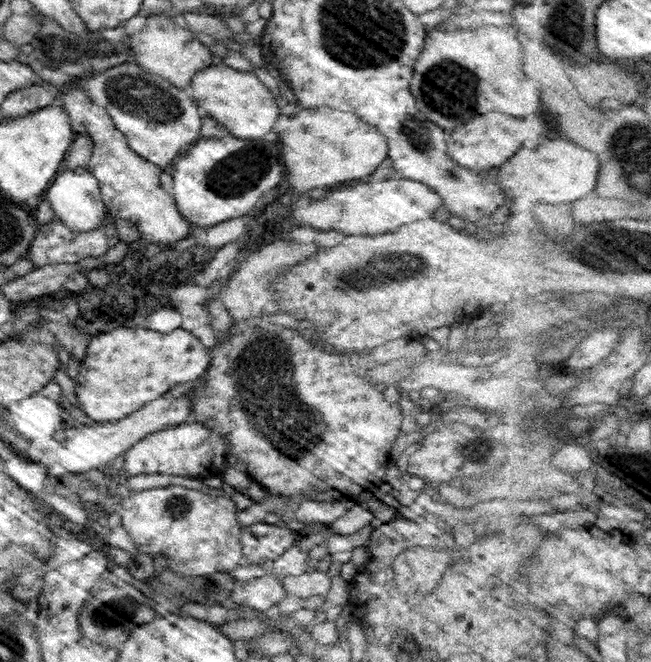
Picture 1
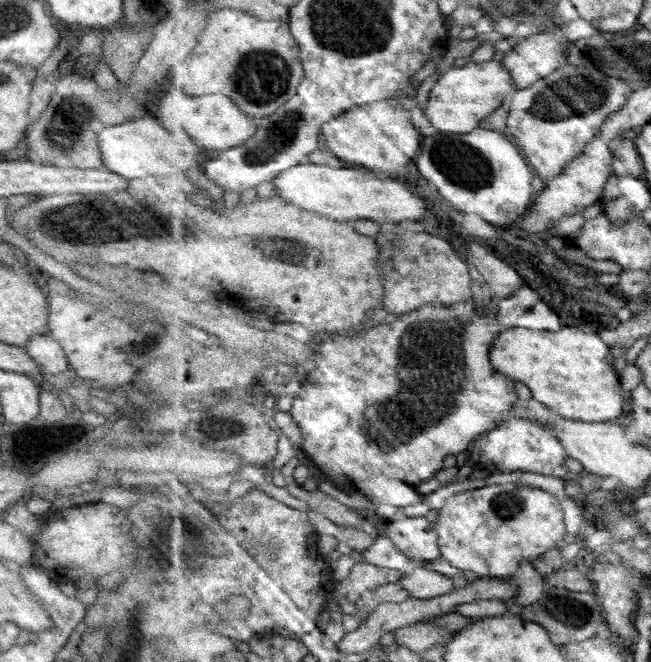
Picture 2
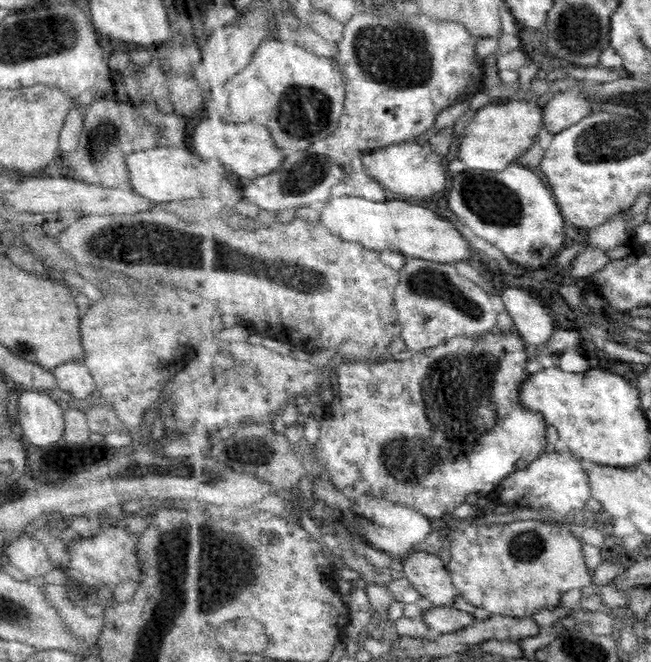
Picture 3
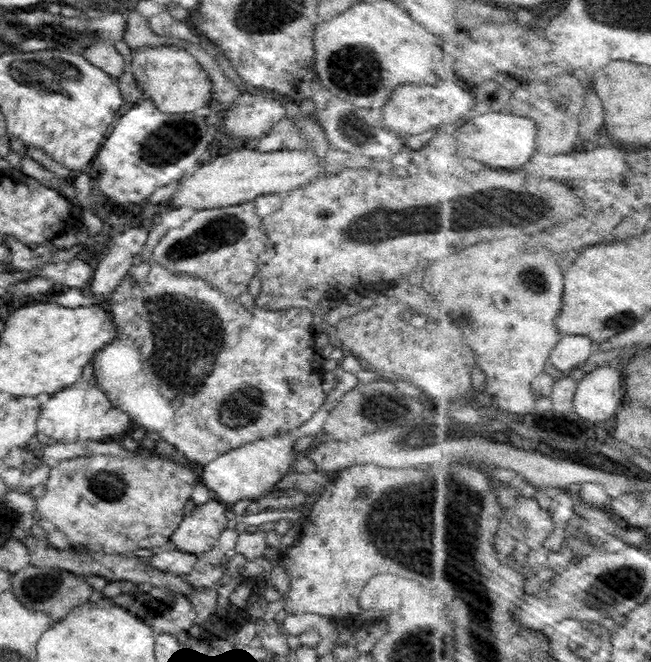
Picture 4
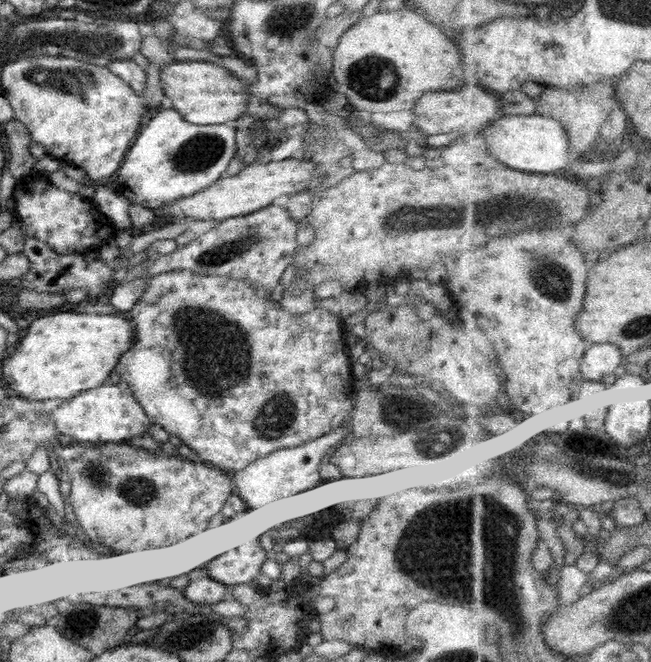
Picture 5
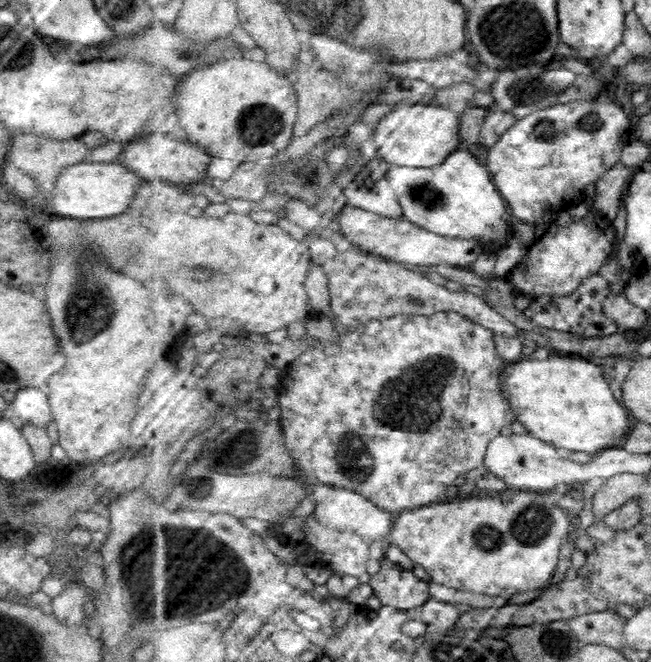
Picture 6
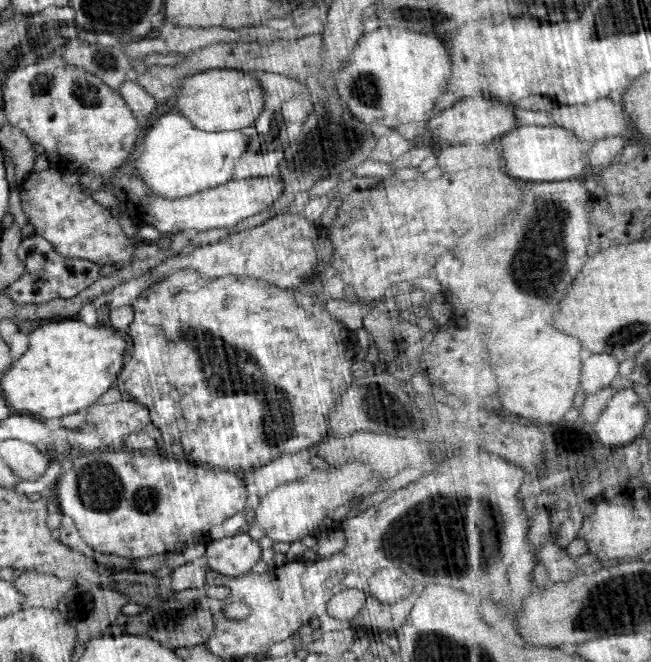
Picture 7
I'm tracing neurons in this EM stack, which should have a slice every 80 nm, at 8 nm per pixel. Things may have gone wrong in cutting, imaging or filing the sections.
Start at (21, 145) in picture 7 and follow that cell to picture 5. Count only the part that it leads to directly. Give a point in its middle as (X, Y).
(15, 142)

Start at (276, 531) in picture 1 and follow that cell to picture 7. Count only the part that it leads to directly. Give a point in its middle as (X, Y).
(228, 557)

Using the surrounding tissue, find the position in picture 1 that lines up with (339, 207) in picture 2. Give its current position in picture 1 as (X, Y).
(362, 219)

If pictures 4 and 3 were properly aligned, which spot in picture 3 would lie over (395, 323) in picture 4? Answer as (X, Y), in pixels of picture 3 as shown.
(251, 365)

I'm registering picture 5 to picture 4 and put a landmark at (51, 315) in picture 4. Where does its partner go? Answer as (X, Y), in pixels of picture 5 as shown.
(77, 324)

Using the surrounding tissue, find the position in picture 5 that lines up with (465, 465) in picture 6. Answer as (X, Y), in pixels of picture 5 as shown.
(163, 418)

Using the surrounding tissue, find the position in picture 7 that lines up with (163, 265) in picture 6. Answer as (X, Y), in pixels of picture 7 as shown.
(468, 228)

